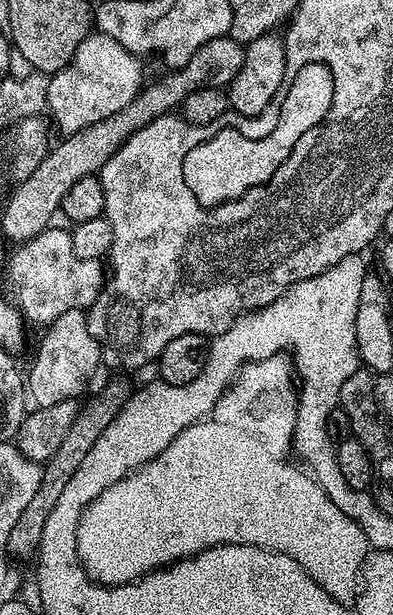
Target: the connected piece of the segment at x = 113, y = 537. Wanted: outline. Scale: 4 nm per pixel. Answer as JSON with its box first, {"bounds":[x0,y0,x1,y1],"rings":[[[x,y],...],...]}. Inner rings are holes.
{"bounds":[77,358,369,598],"rings":[[[275,358],[275,362],[259,362],[259,366],[251,366],[251,370],[243,374],[243,378],[238,378],[228,386],[208,417],[185,428],[176,436],[179,442],[174,439],[169,444],[171,454],[161,452],[163,458],[156,456],[144,464],[147,467],[147,474],[151,474],[151,478],[159,478],[159,482],[147,482],[147,478],[139,478],[139,471],[136,469],[123,479],[117,480],[117,484],[105,488],[88,506],[84,507],[77,528],[77,552],[79,563],[83,565],[83,571],[88,578],[101,586],[123,586],[127,582],[136,582],[138,578],[143,578],[152,570],[162,570],[172,562],[179,562],[182,558],[194,559],[202,555],[199,554],[202,550],[203,553],[210,551],[213,546],[255,546],[258,550],[272,550],[297,560],[297,564],[307,566],[307,570],[311,570],[311,574],[315,574],[315,578],[319,578],[319,582],[323,582],[323,586],[331,590],[331,594],[339,594],[339,598],[347,598],[347,594],[351,594],[351,582],[355,582],[355,566],[359,566],[359,560],[368,555],[369,543],[365,532],[361,532],[358,524],[348,514],[343,514],[341,508],[337,508],[337,504],[333,504],[330,496],[317,485],[306,469],[300,468],[292,461],[292,455],[287,451],[287,437],[292,435],[291,422],[294,419],[295,398],[291,398],[291,382],[287,382],[287,362],[283,362],[283,358]],[[340,558],[343,562],[335,566],[335,559]]]}

